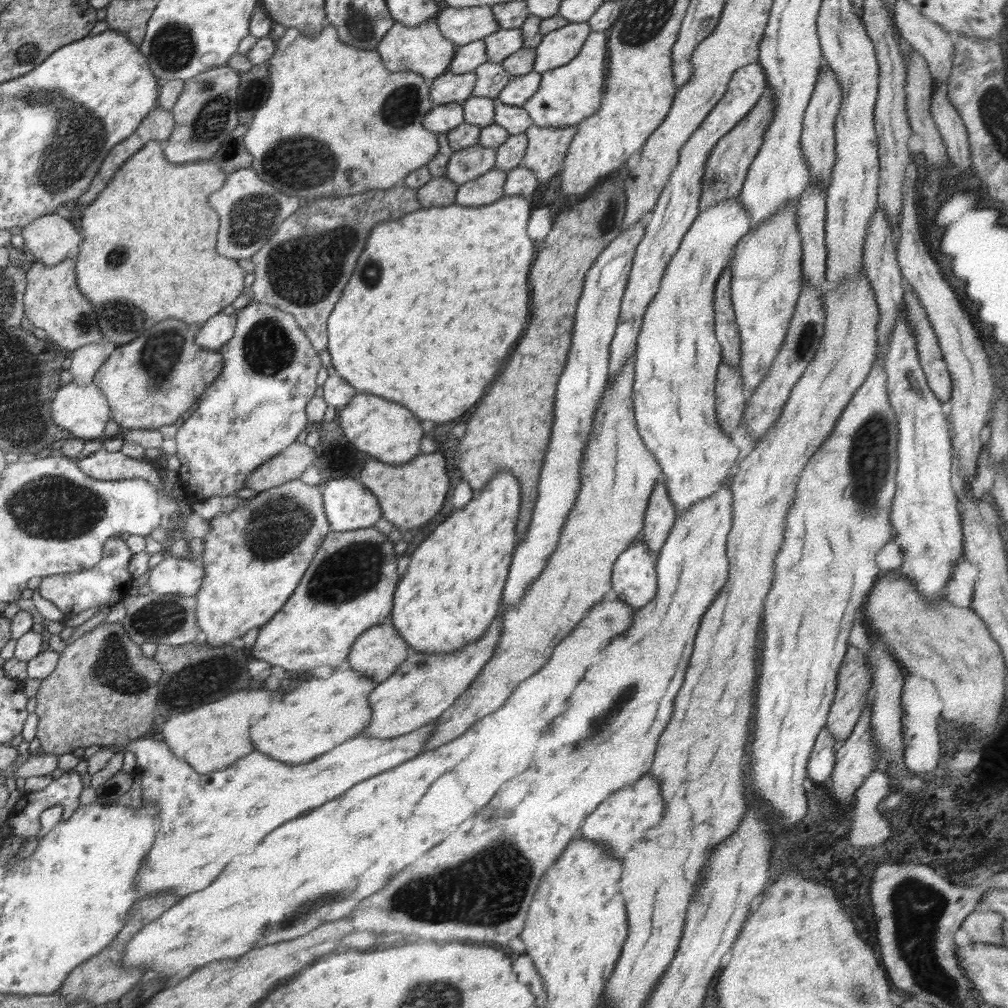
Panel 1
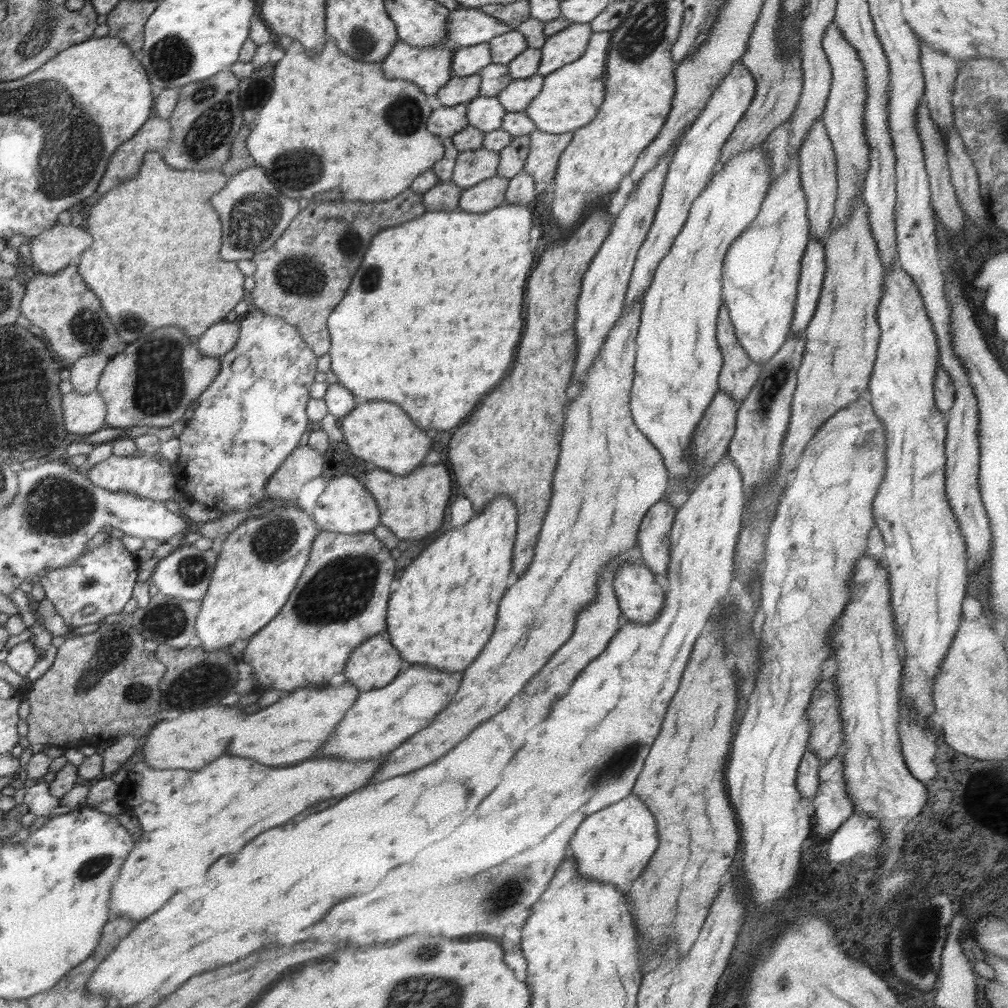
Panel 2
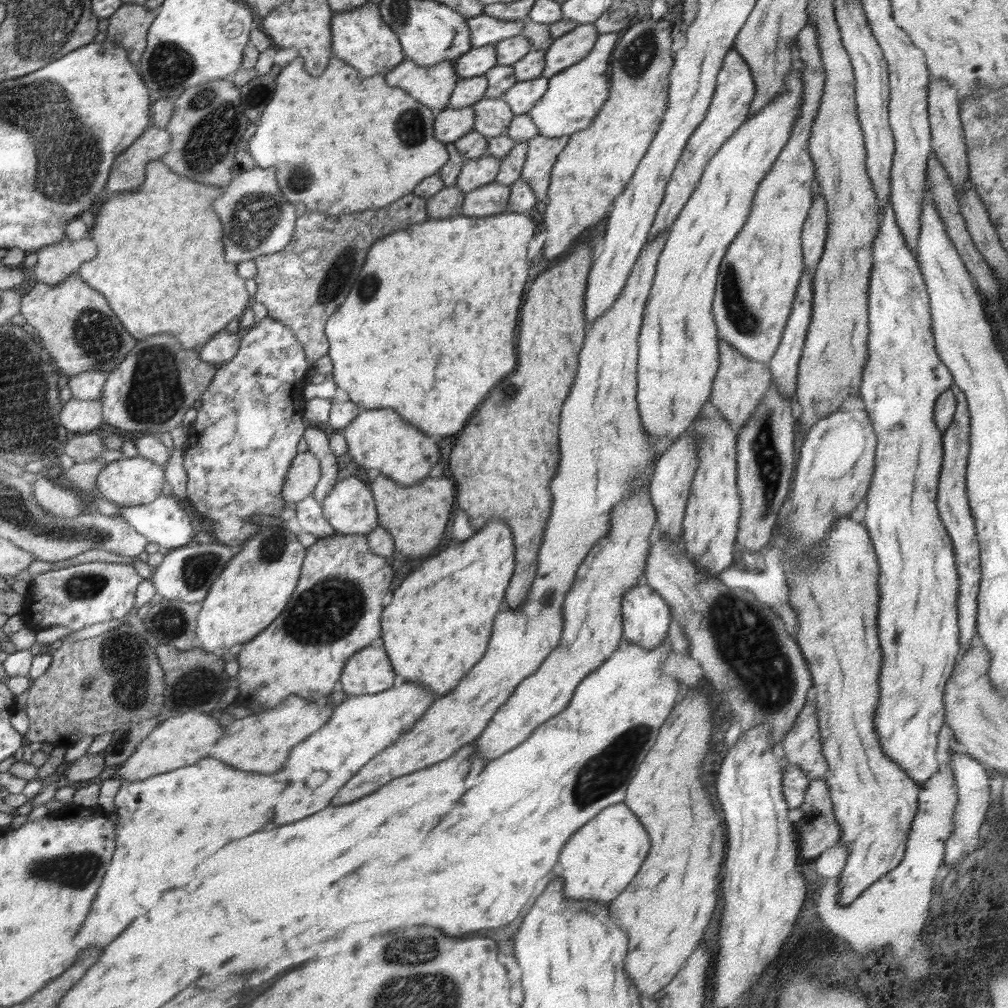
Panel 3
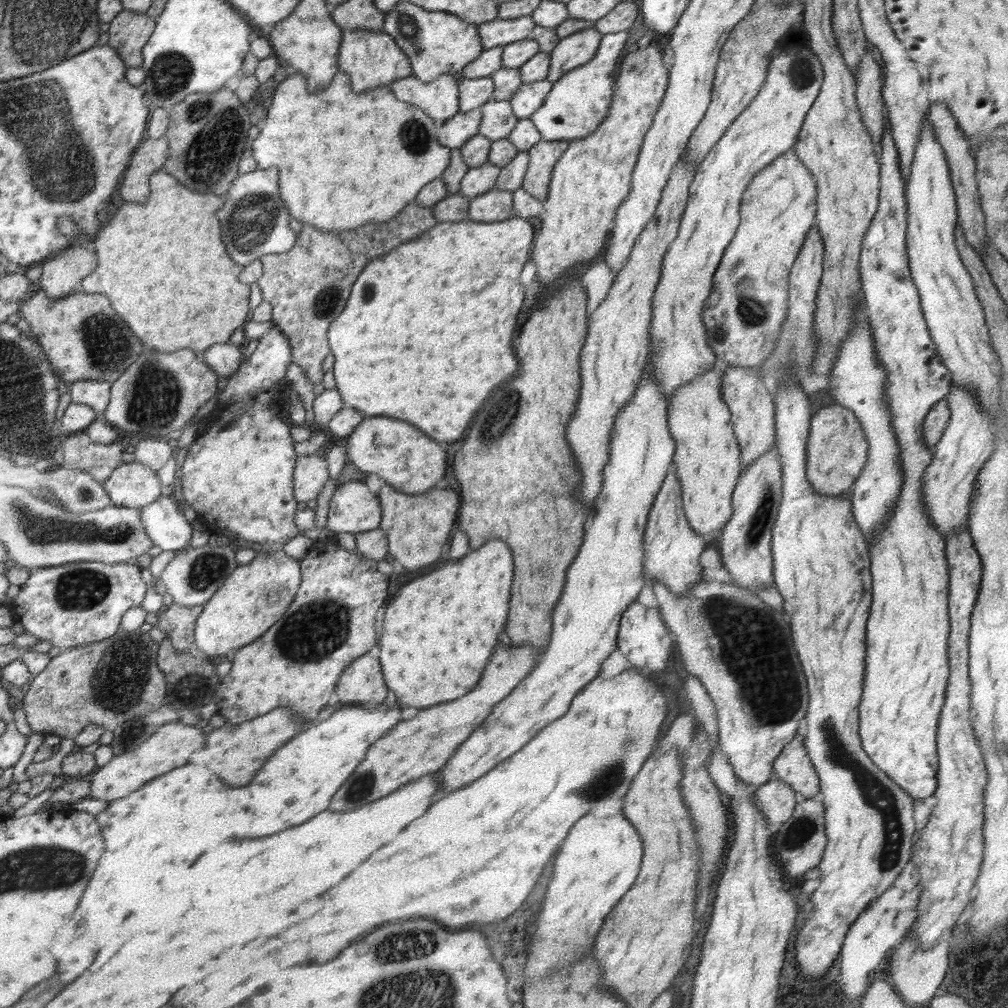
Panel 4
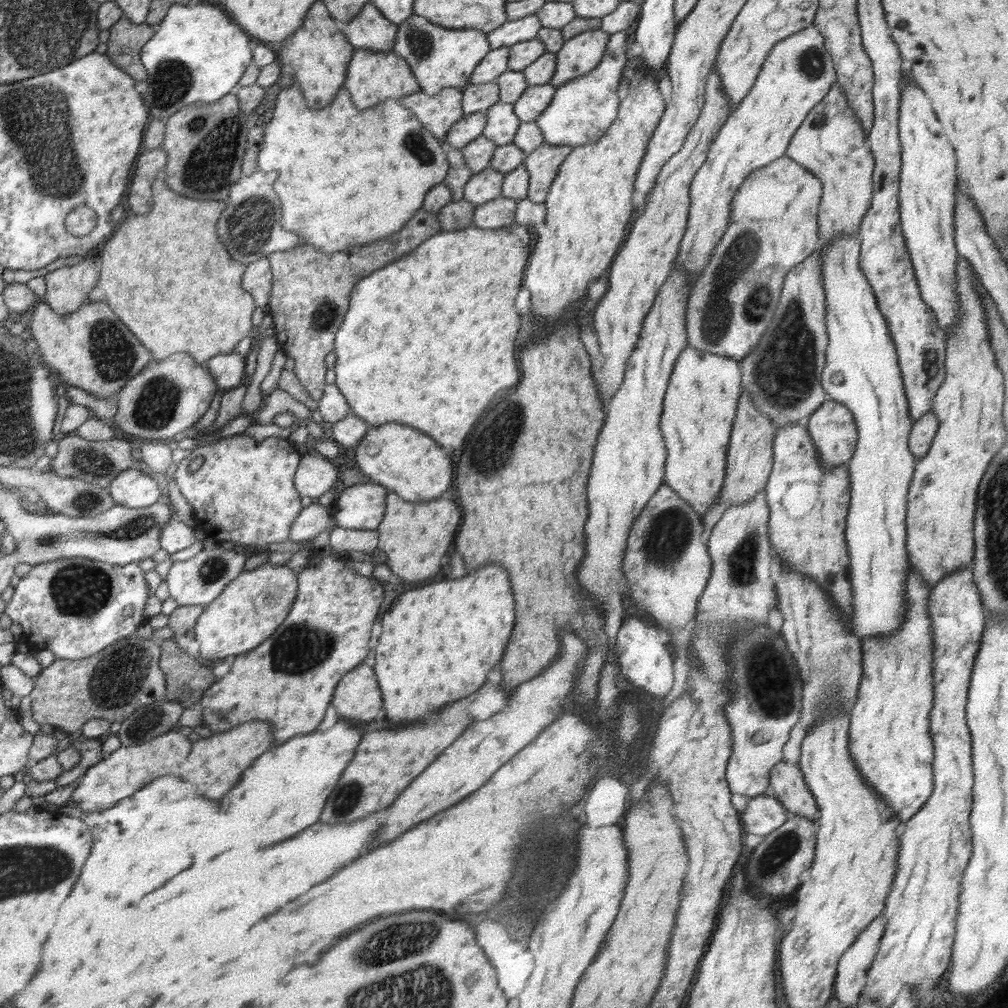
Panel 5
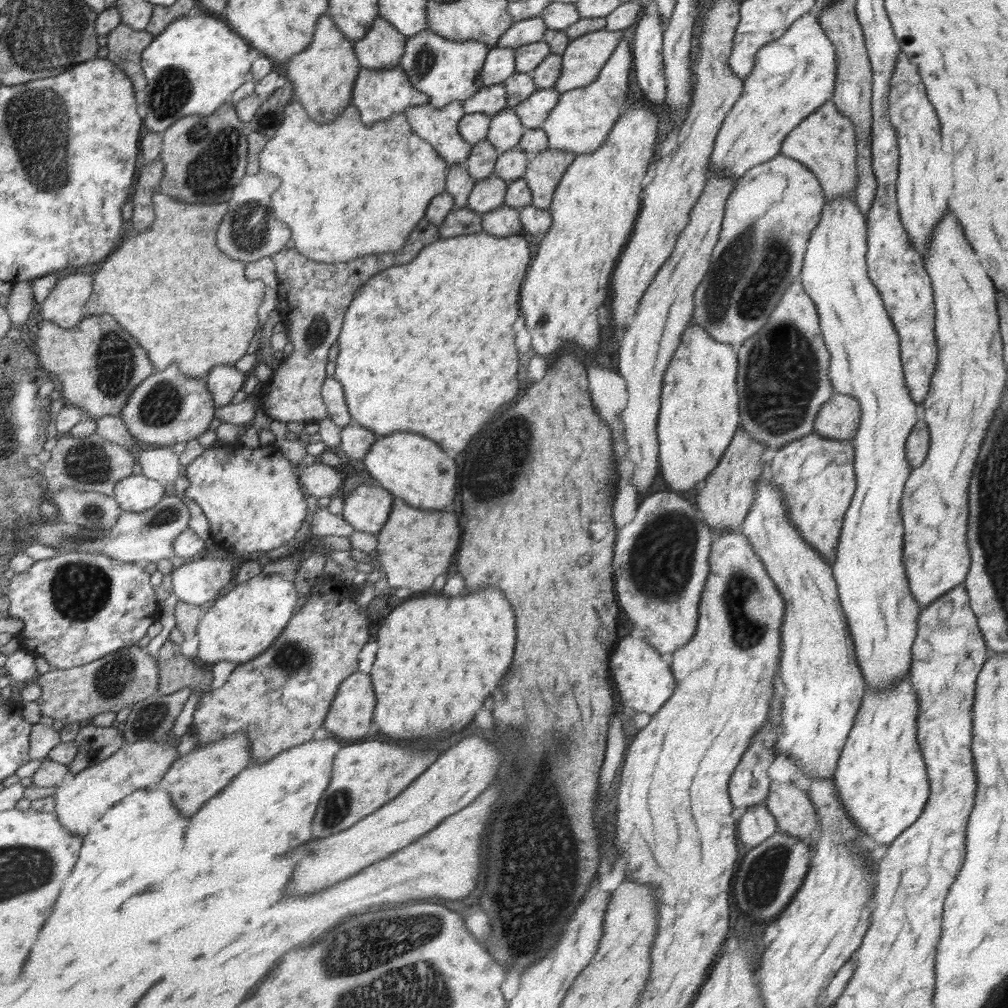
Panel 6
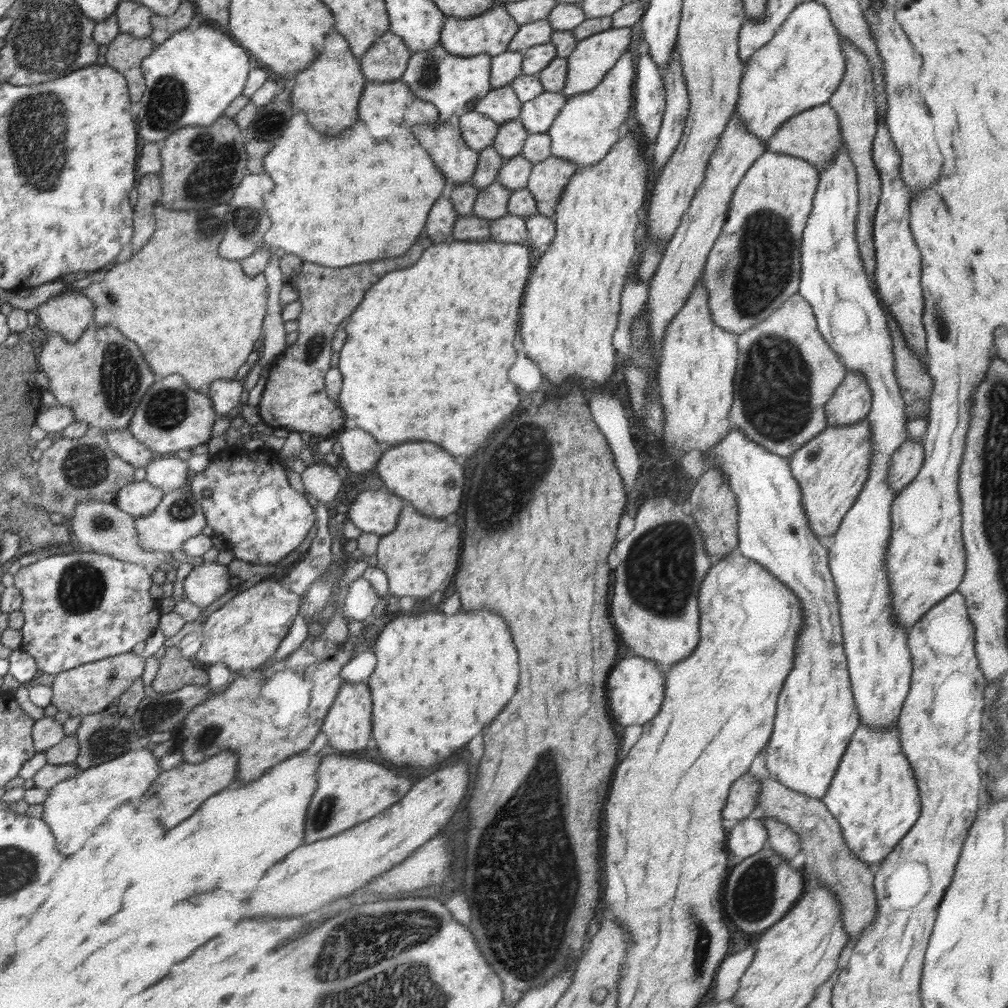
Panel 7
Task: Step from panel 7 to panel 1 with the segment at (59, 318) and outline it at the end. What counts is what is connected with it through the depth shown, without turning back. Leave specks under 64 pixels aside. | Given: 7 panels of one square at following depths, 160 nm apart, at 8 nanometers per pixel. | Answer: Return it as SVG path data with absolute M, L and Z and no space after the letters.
M52 213L40 219L33 220L26 227L22 227L23 246L44 265L50 267L64 262L68 258L68 250L81 246L85 234L76 232L68 218L62 214Z

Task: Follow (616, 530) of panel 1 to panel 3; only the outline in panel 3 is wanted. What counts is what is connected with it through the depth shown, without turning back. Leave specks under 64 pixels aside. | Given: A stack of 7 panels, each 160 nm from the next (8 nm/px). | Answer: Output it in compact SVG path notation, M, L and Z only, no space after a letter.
M669 230L657 234L655 238L649 238L648 242L645 244L644 250L641 252L641 256L638 257L636 266L632 270L632 275L629 277L628 283L625 285L624 290L618 295L616 302L613 306L603 315L598 318L598 321L590 326L590 332L587 332L585 346L582 347L582 372L577 372L577 380L573 385L572 391L569 393L568 398L565 400L564 406L562 406L562 412L560 415L559 424L559 449L560 449L560 460L557 473L553 476L551 483L549 484L550 492L552 493L552 506L551 515L549 516L547 531L544 534L544 540L546 544L542 544L540 548L540 554L542 558L537 560L537 576L538 578L533 580L532 590L530 590L530 595L526 603L522 603L521 607L517 609L507 608L502 610L502 616L498 616L498 628L494 628L494 640L490 640L490 650L486 651L483 658L468 672L468 675L461 680L458 686L449 692L449 694L443 697L437 698L433 706L425 712L425 715L414 725L414 727L405 735L397 741L397 743L392 744L390 747L386 748L379 755L374 756L369 763L365 765L344 787L341 791L334 796L331 803L332 806L342 806L344 804L354 803L355 801L365 799L366 796L372 794L372 792L378 791L380 788L384 787L386 783L390 783L394 779L400 779L401 776L406 776L412 774L416 771L421 771L422 769L432 767L434 764L444 763L446 760L450 759L450 756L457 754L460 748L464 747L466 744L473 743L474 740L481 736L481 733L489 727L489 722L493 719L493 716L497 714L500 710L502 704L510 698L510 695L516 690L518 686L525 679L528 679L530 675L534 672L540 670L541 664L545 662L554 650L556 650L558 643L561 640L561 636L564 634L565 617L564 617L564 604L565 598L569 594L569 590L573 588L574 579L577 576L578 567L584 562L586 556L589 552L593 550L594 547L606 536L609 535L610 528L612 528L612 512L621 500L624 500L629 496L629 492L633 490L633 484L635 482L641 482L641 480L647 480L653 475L654 465L653 460L655 460L655 452L649 443L648 436L645 432L644 425L642 424L641 415L639 411L639 403L637 400L637 388L638 388L638 356L640 355L640 332L642 324L644 324L645 317L645 304L648 302L649 292L652 290L653 284L656 280L656 270L657 261L661 257L662 250L668 236Z

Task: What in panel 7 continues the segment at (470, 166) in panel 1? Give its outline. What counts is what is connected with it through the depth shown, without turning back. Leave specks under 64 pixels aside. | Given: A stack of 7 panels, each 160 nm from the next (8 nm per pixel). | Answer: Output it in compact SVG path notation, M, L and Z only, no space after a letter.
M494 181L486 188L479 189L476 197L473 214L490 221L502 218L508 214L507 204L511 195L511 190L502 186L498 181Z

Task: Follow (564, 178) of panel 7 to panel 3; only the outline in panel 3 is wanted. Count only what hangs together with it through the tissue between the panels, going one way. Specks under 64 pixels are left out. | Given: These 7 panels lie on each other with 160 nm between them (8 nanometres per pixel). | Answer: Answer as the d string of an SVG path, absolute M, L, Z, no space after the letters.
M540 134L527 140L527 157L520 180L530 185L540 205L547 198L553 167L568 142L568 137L550 138Z

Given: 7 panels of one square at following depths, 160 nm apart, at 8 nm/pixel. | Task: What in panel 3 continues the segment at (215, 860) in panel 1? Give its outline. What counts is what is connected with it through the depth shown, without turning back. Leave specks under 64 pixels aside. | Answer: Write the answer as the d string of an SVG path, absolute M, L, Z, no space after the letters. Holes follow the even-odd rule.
M214 758L146 780L122 781L114 798L114 814L118 815L114 858L101 883L102 892L94 900L94 912L78 932L78 948L110 944L166 890L192 882L194 868L210 854L228 842L262 830L276 814L276 806L268 804L276 802L284 786L304 790L304 784L286 784L286 772L270 776L242 772ZM248 800L256 806L246 806Z

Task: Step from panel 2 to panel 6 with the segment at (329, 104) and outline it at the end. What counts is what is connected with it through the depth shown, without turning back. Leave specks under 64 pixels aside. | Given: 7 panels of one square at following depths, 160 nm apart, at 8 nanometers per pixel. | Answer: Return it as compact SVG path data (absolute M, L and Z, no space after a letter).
M292 98L284 107L282 122L277 126L278 130L274 133L274 138L264 145L259 156L259 168L274 172L278 178L282 178L282 186L276 190L276 194L271 196L273 212L276 219L293 232L292 248L298 250L303 256L309 257L312 261L322 263L346 263L356 259L364 259L366 256L378 253L390 253L400 251L404 248L408 236L414 231L418 220L425 218L425 212L429 208L430 202L444 192L444 180L446 178L446 164L444 158L437 152L437 149L413 131L409 121L403 114L394 115L392 120L386 120L386 124L374 124L364 130L364 124L360 122L360 110L353 104L346 107L342 114L342 120L334 120L334 124L318 123L314 121L305 111L305 107L296 98Z

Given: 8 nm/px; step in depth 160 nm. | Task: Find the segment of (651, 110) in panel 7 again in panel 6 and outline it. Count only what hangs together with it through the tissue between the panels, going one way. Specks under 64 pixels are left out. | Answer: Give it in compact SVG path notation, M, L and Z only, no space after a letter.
M644 13L634 32L634 57L639 87L650 104L662 104L667 93L662 47L664 24L661 16Z

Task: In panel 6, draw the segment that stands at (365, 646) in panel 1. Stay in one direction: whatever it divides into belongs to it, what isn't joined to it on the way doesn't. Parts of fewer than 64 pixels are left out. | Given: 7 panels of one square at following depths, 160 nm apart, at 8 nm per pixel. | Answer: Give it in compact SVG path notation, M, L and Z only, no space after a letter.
M357 670L342 684L342 692L337 693L338 700L334 700L330 716L326 716L326 731L333 737L344 738L346 743L360 740L370 730L376 706L372 676Z

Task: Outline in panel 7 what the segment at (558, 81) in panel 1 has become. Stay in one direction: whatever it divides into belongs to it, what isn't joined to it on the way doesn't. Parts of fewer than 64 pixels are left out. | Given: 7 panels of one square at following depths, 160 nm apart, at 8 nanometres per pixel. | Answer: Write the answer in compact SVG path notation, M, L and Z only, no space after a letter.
M626 52L607 70L606 76L596 88L584 94L567 97L564 106L547 128L547 133L551 136L551 155L574 161L582 167L600 163L620 138L618 128L626 120L632 106L632 80L634 60L632 54Z

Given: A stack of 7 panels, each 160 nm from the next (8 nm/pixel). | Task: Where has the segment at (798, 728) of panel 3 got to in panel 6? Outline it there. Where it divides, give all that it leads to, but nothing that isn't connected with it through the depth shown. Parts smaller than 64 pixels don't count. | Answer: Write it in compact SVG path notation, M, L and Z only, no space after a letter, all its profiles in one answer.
M771 781L764 804L776 819L776 833L808 840L808 836L816 828L815 807L794 782Z

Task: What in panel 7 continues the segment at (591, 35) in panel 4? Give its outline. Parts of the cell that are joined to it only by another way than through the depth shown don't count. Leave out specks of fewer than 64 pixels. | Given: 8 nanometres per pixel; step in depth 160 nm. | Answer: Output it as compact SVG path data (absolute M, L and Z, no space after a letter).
M628 26L624 28L610 27L608 30L592 34L588 38L584 38L584 40L579 40L576 48L573 50L574 52L566 58L567 77L561 93L565 97L571 97L584 94L596 88L602 82L604 76L606 76L607 70L612 68L616 61L626 54L630 40L632 38L630 38L630 27Z

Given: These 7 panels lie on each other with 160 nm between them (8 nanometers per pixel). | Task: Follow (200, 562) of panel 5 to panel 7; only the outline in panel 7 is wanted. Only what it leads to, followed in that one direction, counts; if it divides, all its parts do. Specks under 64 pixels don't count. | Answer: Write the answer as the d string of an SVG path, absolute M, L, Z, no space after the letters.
M204 562L200 567L190 570L184 578L183 597L204 609L226 594L234 582L228 566L217 562Z

